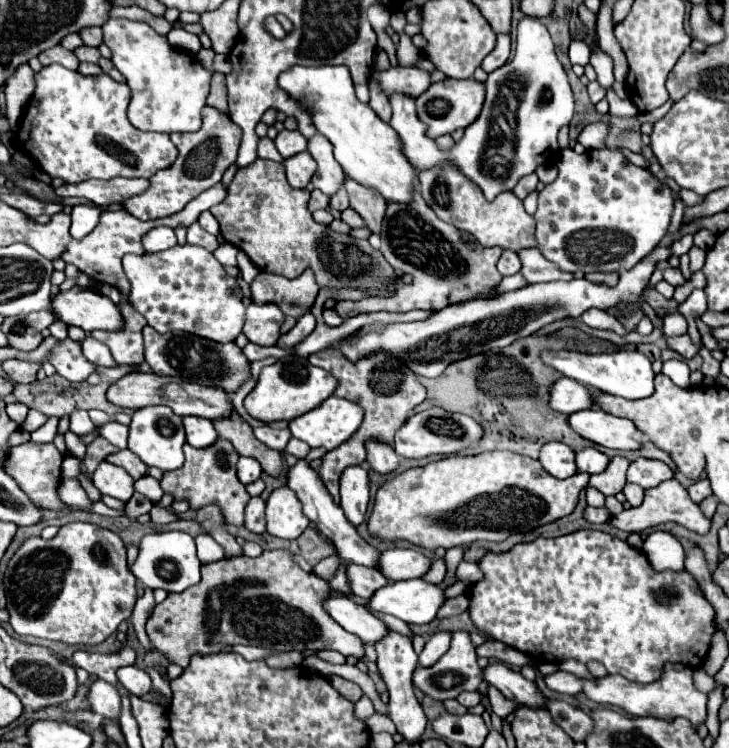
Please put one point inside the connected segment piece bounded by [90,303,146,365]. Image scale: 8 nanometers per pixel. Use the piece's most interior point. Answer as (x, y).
(125, 345)

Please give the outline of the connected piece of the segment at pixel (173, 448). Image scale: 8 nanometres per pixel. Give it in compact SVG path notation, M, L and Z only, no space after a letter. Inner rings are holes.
M150 405L150 407L142 407L134 411L130 433L128 433L128 449L134 451L146 465L154 465L162 471L172 471L182 467L184 443L186 443L186 435L182 427L182 417L172 413L172 409L168 409L166 405Z

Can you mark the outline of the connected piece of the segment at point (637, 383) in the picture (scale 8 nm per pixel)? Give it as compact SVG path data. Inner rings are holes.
M542 351L542 361L564 377L576 379L582 385L600 389L624 399L650 397L654 391L654 371L650 359L640 351L614 351L614 353L580 353L580 351Z

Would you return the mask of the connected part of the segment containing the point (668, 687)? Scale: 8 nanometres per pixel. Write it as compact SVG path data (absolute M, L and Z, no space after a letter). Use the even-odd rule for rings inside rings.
M666 663L660 679L656 679L654 683L646 683L646 685L630 683L622 675L606 675L602 679L596 679L596 685L600 685L600 691L602 691L600 705L602 703L616 705L634 717L662 717L662 719L686 717L692 725L698 725L706 719L708 697L692 685L692 669L688 665L682 667L682 665Z

